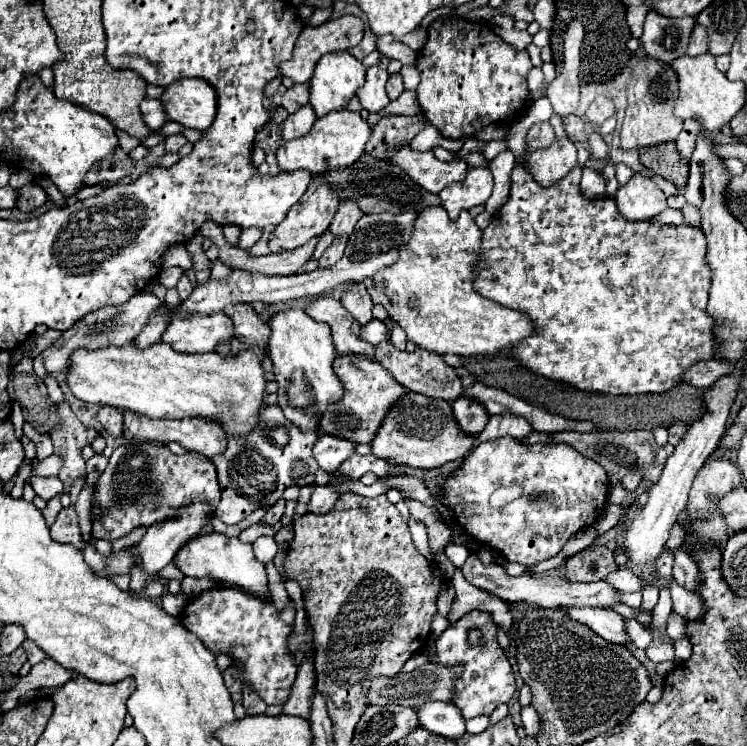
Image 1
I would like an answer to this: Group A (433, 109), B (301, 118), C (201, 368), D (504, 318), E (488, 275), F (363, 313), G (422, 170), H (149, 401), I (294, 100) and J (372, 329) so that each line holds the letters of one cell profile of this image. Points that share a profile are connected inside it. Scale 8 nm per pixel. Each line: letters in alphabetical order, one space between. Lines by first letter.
A
B
C H
D
E
F
G
I
J

